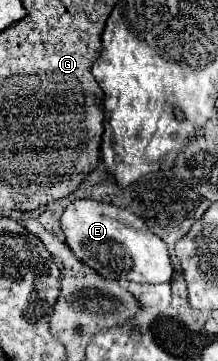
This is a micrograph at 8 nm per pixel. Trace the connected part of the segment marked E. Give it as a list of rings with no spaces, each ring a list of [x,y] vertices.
[[[75,200],[61,218],[61,228],[71,252],[97,270],[103,278],[129,282],[171,282],[173,266],[167,244],[153,234],[147,224],[119,206],[101,204],[95,200]]]

